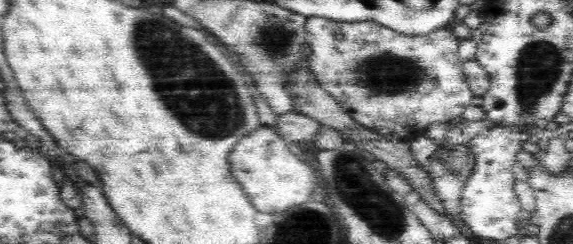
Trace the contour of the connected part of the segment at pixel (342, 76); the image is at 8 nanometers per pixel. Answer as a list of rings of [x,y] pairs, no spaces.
[[[309,17],[306,29],[307,43],[310,45],[311,58],[306,63],[308,69],[319,82],[319,85],[340,103],[343,111],[347,112],[359,125],[367,129],[374,130],[375,127],[387,127],[392,129],[392,137],[403,137],[409,141],[413,140],[417,135],[421,135],[423,129],[427,129],[433,123],[445,123],[451,121],[455,117],[461,116],[465,111],[465,107],[471,103],[474,95],[471,93],[470,86],[467,85],[465,74],[463,73],[462,59],[458,54],[459,39],[455,39],[455,33],[451,28],[435,29],[427,34],[413,34],[415,37],[409,37],[407,34],[399,33],[387,26],[383,26],[378,22],[359,21],[359,22],[341,22],[333,21],[330,18]]]

